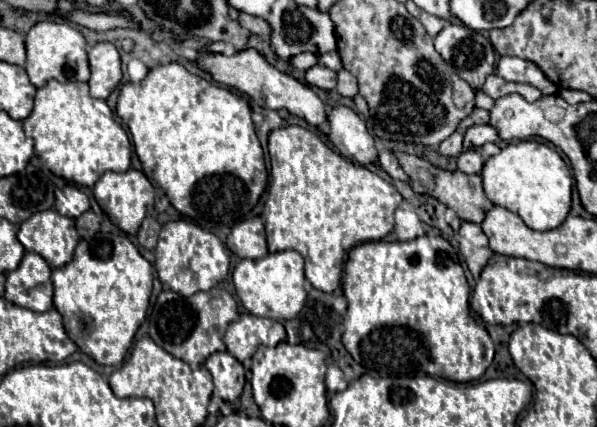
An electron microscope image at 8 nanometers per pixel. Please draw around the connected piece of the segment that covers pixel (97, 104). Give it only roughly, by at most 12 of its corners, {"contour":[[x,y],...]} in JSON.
{"contour":[[46,82],[22,126],[52,174],[90,188],[132,146],[86,82]]}

